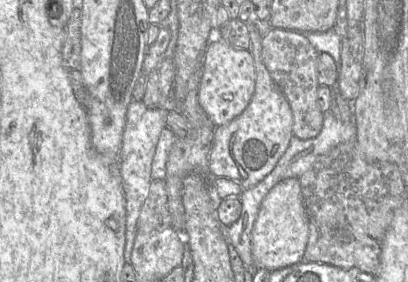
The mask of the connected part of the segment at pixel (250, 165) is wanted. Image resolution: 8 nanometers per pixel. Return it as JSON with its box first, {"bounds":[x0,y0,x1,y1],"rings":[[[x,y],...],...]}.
{"bounds":[208,25,293,189],"rings":[[[248,25],[248,31],[251,38],[249,51],[257,74],[255,92],[249,105],[239,116],[225,125],[216,127],[208,165],[208,172],[212,176],[234,180],[243,189],[255,186],[275,168],[293,136],[290,104],[263,63],[263,36],[253,25]]]}

